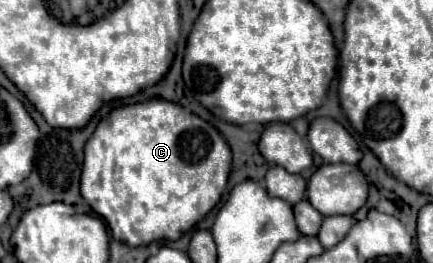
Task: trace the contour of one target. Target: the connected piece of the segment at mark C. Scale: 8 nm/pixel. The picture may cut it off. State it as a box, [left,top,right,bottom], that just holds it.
[80,99,230,247]

